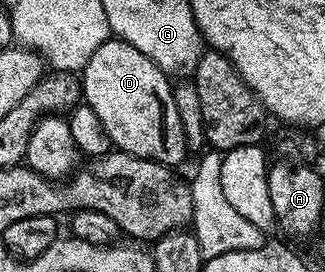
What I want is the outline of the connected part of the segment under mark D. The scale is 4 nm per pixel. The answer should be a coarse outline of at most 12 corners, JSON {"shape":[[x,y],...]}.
{"shape":[[111,37],[83,99],[112,146],[173,169],[185,130],[170,76]]}

